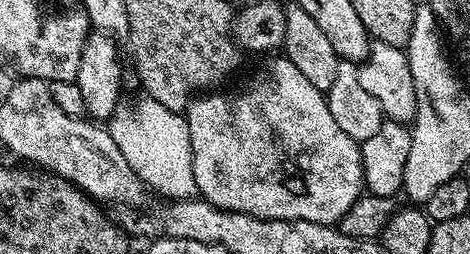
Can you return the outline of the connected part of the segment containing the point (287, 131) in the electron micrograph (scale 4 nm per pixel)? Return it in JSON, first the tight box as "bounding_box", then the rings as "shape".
{"bounding_box":[185,57,364,224],"shape":[[[285,57],[267,67],[267,76],[236,95],[203,93],[192,98],[185,112],[196,192],[208,203],[226,211],[240,211],[258,219],[313,221],[338,224],[339,219],[364,194],[360,144],[333,121],[327,96],[305,78]]]}

